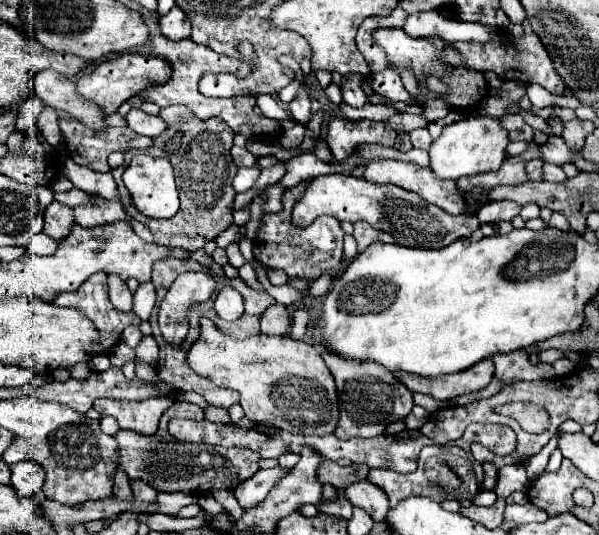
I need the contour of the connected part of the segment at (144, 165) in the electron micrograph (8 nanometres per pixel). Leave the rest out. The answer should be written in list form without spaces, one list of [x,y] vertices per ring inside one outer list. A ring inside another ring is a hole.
[[[146,154],[134,156],[132,162],[126,166],[126,170],[122,174],[122,180],[124,180],[124,186],[128,188],[132,204],[144,216],[170,218],[170,216],[174,216],[178,212],[178,208],[180,208],[178,190],[176,190],[176,184],[174,184],[172,166],[170,166],[170,162],[166,158],[152,158],[152,156],[146,156]]]

